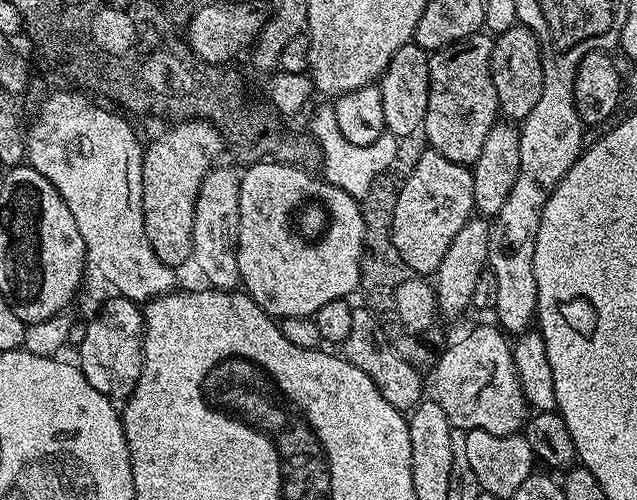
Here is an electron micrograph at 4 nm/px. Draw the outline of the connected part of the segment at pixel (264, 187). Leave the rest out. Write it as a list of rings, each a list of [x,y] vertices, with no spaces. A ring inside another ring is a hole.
[[[261,162],[259,164],[248,164],[243,169],[240,178],[240,197],[238,198],[238,242],[236,253],[238,254],[238,274],[243,291],[250,299],[267,312],[273,318],[286,316],[311,316],[315,317],[316,311],[326,302],[343,300],[348,298],[354,286],[360,284],[360,260],[363,258],[365,244],[365,209],[357,197],[346,194],[346,190],[338,190],[329,180],[319,175],[311,176],[304,166],[295,164],[281,164],[279,162]]]

